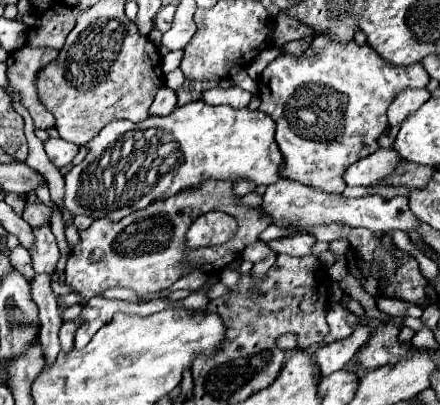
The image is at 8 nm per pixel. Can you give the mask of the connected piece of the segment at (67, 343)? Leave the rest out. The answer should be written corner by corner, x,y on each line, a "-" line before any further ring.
73,318
73,320
69,320
61,326
61,330
59,330
61,352
71,352
73,350
73,332
77,330
77,322
79,322
79,318

